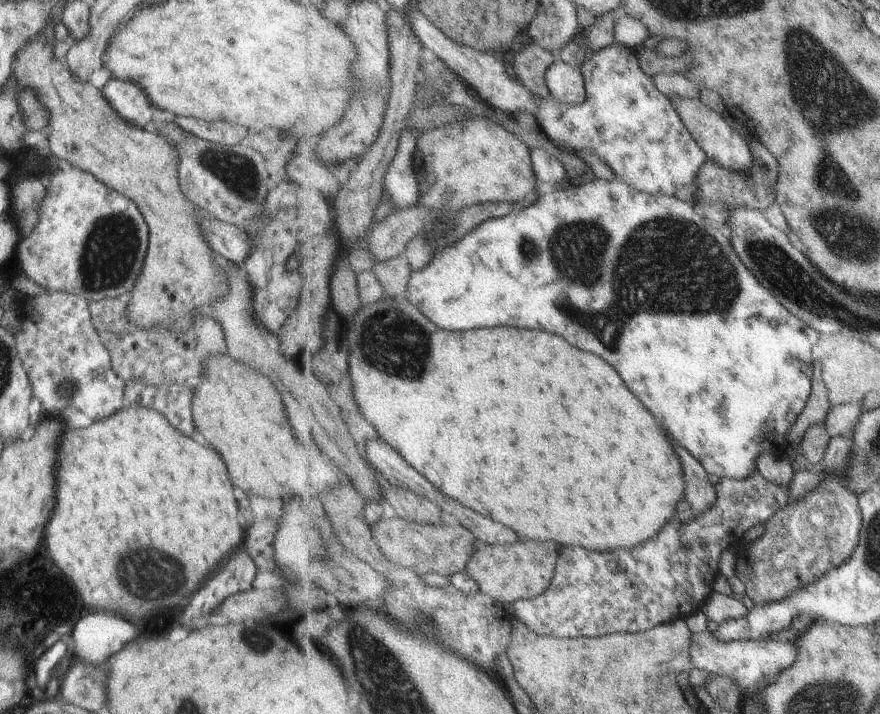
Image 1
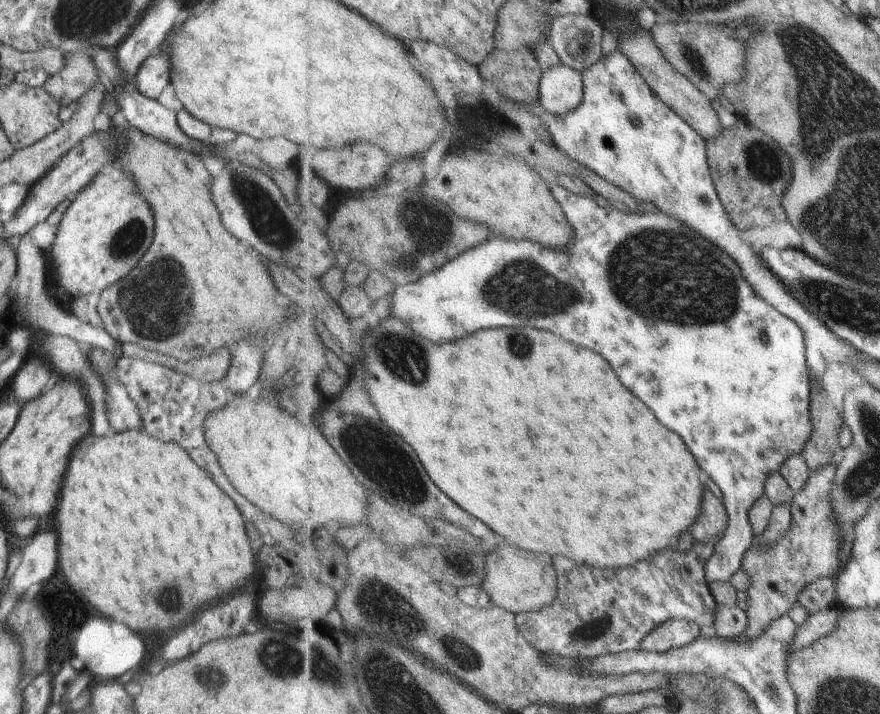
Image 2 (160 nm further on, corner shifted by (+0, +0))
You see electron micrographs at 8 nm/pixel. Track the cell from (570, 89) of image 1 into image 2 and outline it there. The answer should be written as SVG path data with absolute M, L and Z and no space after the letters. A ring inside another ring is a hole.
M565 64L544 69L538 86L538 101L557 116L577 111L586 98L583 74Z

